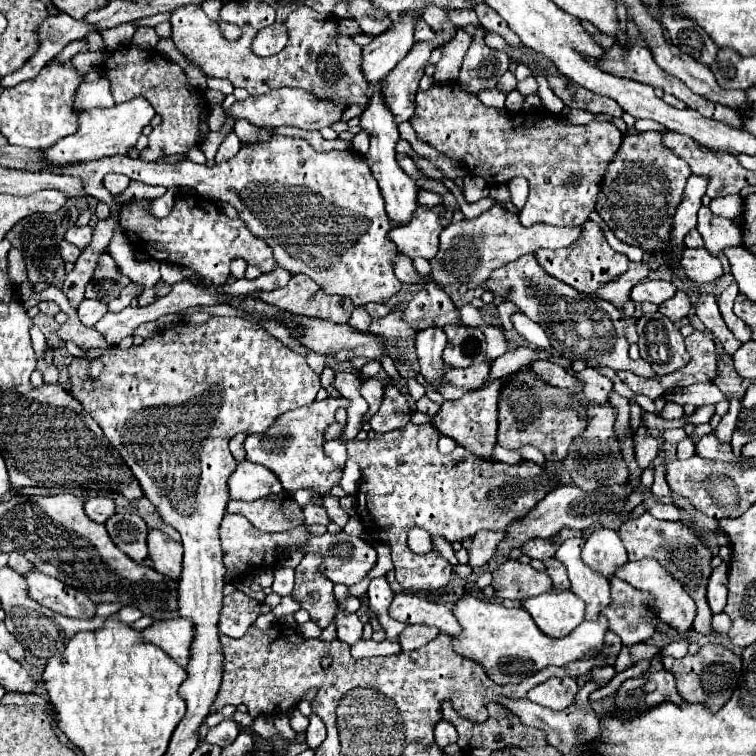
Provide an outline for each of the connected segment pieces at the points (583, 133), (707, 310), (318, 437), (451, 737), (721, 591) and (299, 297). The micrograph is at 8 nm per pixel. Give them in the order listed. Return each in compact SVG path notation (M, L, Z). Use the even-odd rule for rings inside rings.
M457 82L449 84L433 84L429 90L419 90L415 96L415 114L411 118L411 126L419 134L421 140L431 144L435 150L445 154L447 158L467 166L469 174L493 178L497 184L507 184L515 176L523 176L529 182L529 198L525 208L519 212L519 220L523 226L531 226L537 222L551 226L581 226L589 214L595 210L595 198L599 194L599 184L603 182L603 172L607 164L615 158L619 144L623 140L619 128L609 122L589 122L589 124L571 124L561 116L543 112L545 116L531 122L527 128L515 128L515 116L497 108L487 108L479 102L477 96L463 92Z
M701 294L697 298L697 306L695 306L695 312L699 316L699 320L705 324L705 328L709 332L715 334L715 338L721 342L723 350L733 356L737 350L739 350L739 340L735 340L735 336L731 334L731 330L727 328L727 324L723 324L723 318L721 318L721 312L717 308L717 300L715 296L711 294Z
M325 398L321 402L313 402L303 408L289 410L281 414L273 422L273 430L265 434L249 434L245 440L245 452L247 460L255 464L263 464L271 472L277 474L279 482L287 492L301 490L301 488L313 488L317 494L325 496L331 488L339 486L339 480L343 476L343 468L335 464L325 452L325 430L333 424L335 412L339 408L347 408L349 400L345 398Z
M441 720L437 724L437 728L435 728L435 742L441 748L445 748L447 744L457 742L457 730L455 730L455 726L451 722L447 722L447 720Z
M723 562L719 568L713 570L713 574L709 578L707 600L709 600L709 606L711 606L713 614L721 614L725 604L727 604L727 574L729 574L729 568Z
M295 274L285 288L273 292L259 292L259 298L291 314L331 322L347 322L355 308L349 298L325 294L309 276L303 274Z

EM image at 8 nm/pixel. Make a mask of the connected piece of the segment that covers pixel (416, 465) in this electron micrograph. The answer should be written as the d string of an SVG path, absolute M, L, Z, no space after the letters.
M409 422L399 430L391 430L387 434L377 434L373 440L347 440L349 458L353 458L361 466L361 486L357 492L357 514L365 524L365 532L377 540L387 542L391 546L391 556L395 562L397 582L405 590L437 590L443 588L453 574L453 566L437 552L429 552L425 556L413 554L407 548L407 532L415 526L425 528L429 534L441 534L447 542L463 542L465 538L475 536L479 530L505 530L513 520L523 518L539 500L543 500L551 490L559 486L557 474L553 468L539 468L533 462L523 462L517 466L509 466L503 462L479 460L465 448L457 446L451 454L443 456L437 450L439 430L431 424L417 426Z

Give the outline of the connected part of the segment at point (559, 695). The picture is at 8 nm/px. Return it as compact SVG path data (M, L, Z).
M551 678L535 688L529 690L529 700L553 710L563 710L567 708L577 694L577 680L575 678Z

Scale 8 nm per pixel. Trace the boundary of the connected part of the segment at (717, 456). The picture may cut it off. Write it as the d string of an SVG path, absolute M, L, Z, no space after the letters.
M715 434L703 436L703 438L699 440L699 444L695 446L695 450L697 450L697 454L703 456L703 458L713 458L713 460L721 460L721 462L735 462L735 464L739 464L737 460L741 458L741 456L735 456L735 454L731 452L731 446L719 444L717 438L715 438Z

